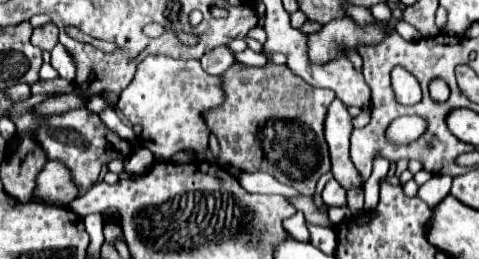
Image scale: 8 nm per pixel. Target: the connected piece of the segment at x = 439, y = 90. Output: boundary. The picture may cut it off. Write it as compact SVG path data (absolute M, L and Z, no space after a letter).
M432 79L430 81L430 97L434 103L444 103L450 97L450 87L442 79Z

